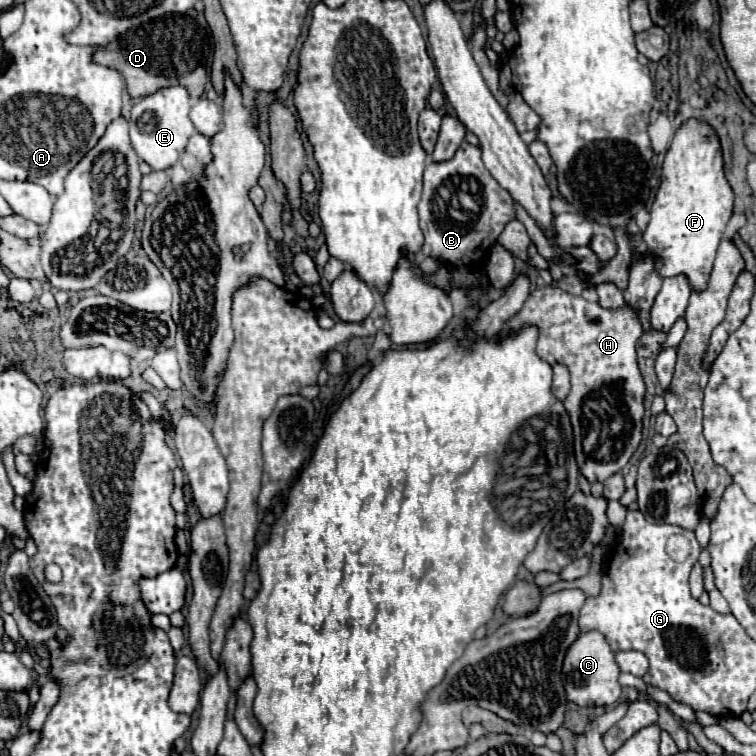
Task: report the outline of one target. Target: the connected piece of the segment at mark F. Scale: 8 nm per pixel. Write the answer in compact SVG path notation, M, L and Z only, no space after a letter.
M691 119L679 127L665 155L661 187L655 195L651 207L651 219L643 233L645 251L653 251L657 255L657 271L661 261L661 277L665 279L675 275L685 275L693 291L705 291L705 283L709 281L713 259L721 243L723 231L727 227L727 221L731 219L731 213L733 213L733 191L723 175L723 157L721 157L719 139L715 137L715 131L707 123Z

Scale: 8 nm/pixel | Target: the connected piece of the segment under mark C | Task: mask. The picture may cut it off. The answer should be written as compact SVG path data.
M587 631L577 637L563 661L563 679L567 699L579 707L609 707L615 705L621 697L619 685L621 669L615 661L615 653L611 651L607 639L599 631Z

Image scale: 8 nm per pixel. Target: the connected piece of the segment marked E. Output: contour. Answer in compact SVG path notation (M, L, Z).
M181 85L155 91L153 95L147 95L133 105L129 119L131 145L137 151L137 155L145 163L149 163L155 171L165 171L173 167L181 151L187 147L189 137L195 133L195 127L189 119L189 107L191 107L191 97Z

